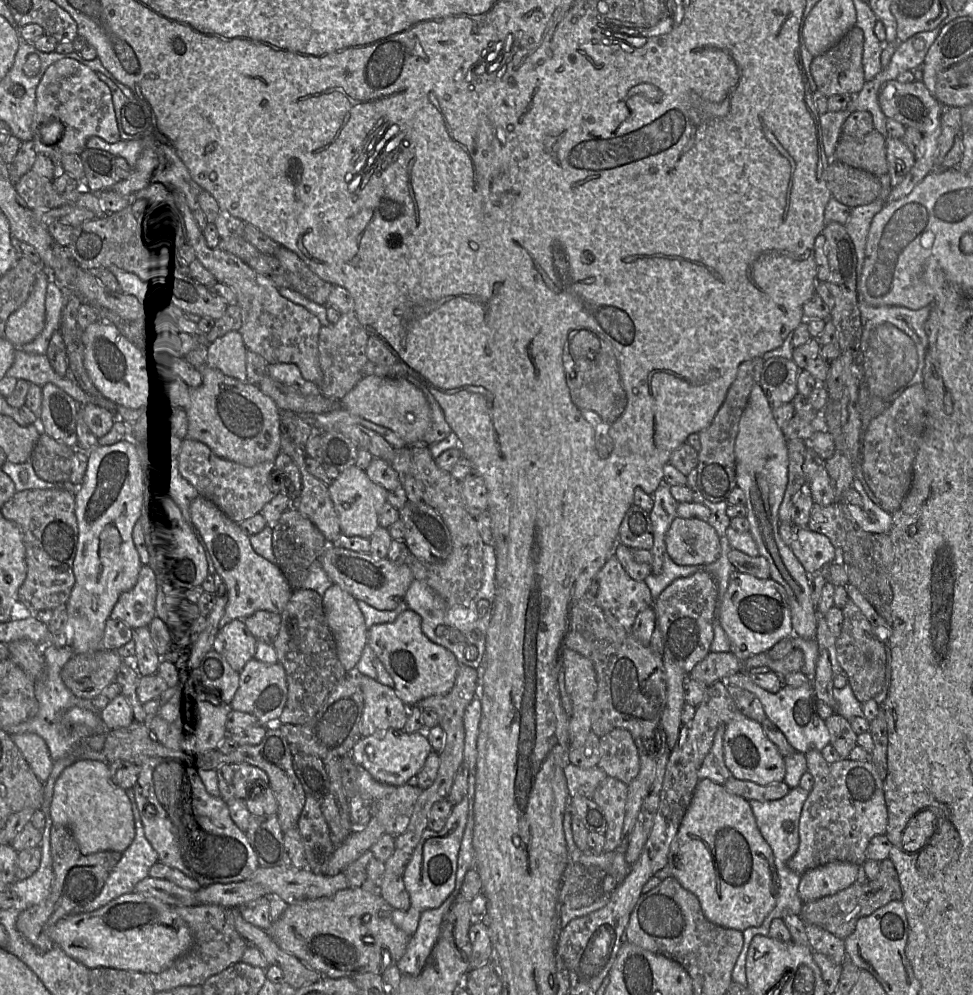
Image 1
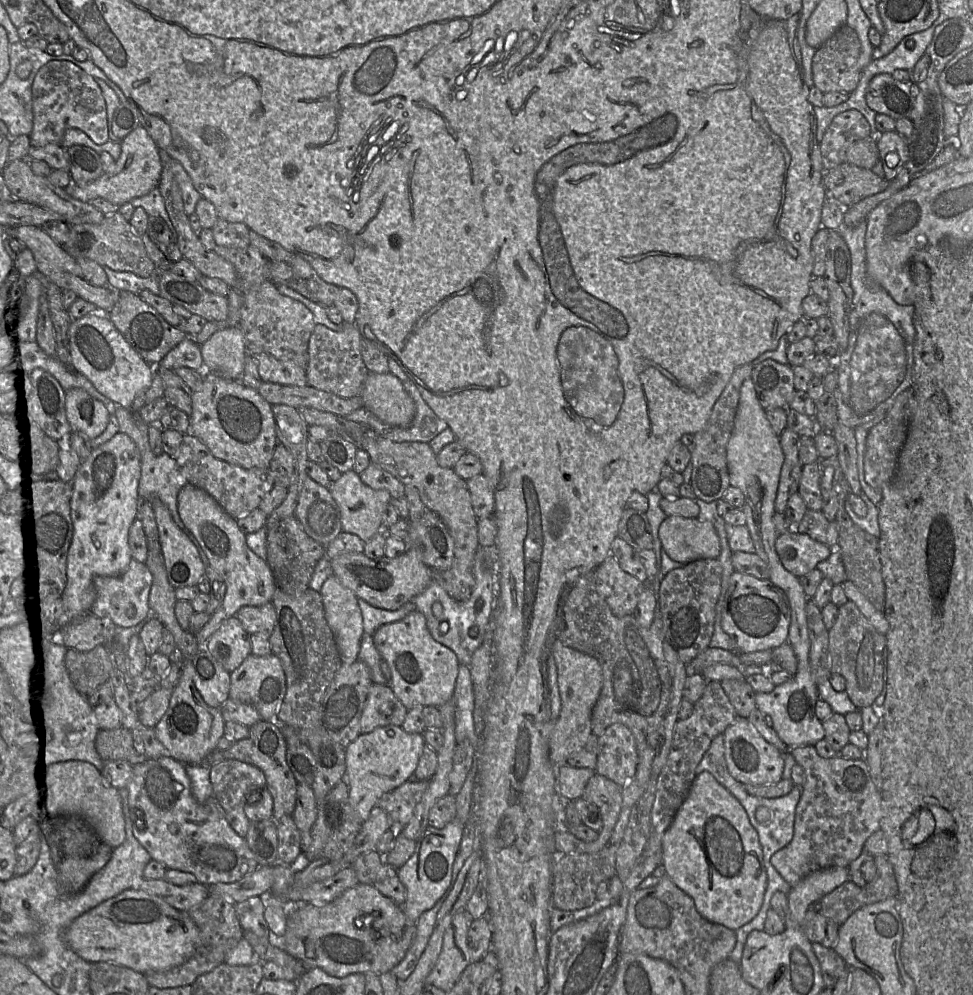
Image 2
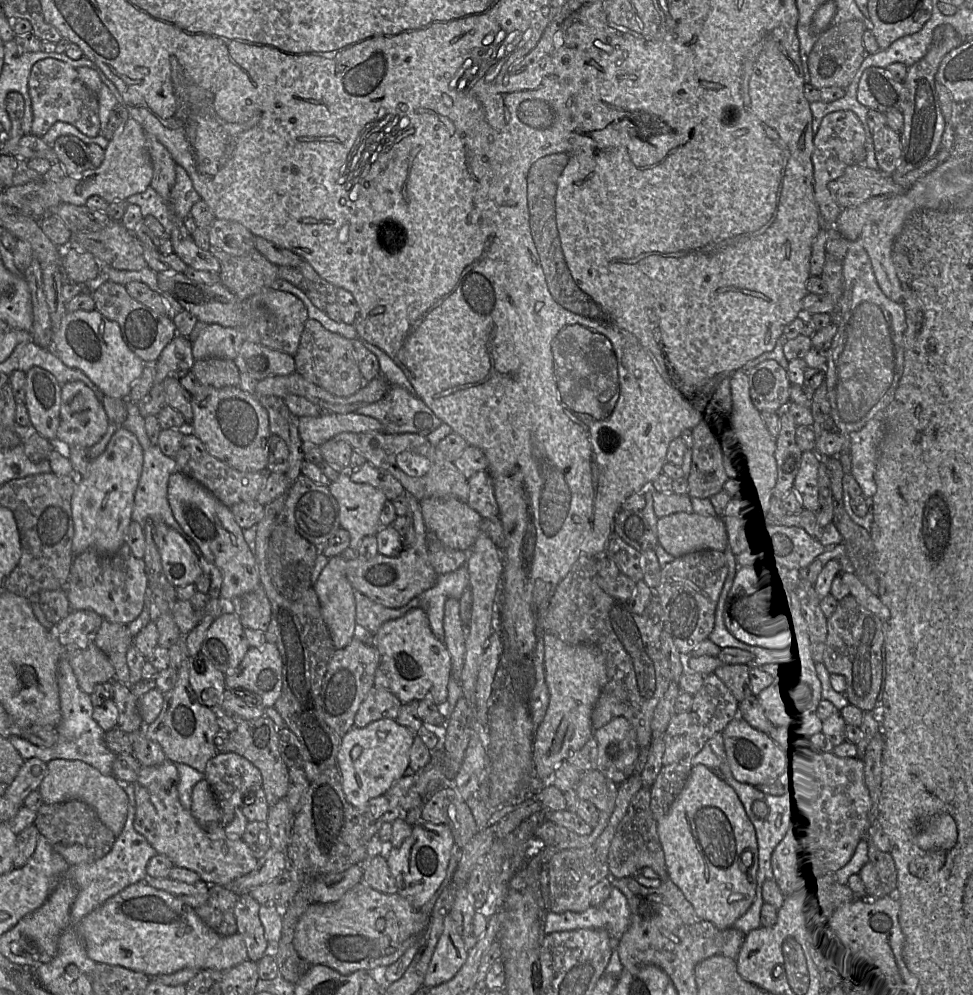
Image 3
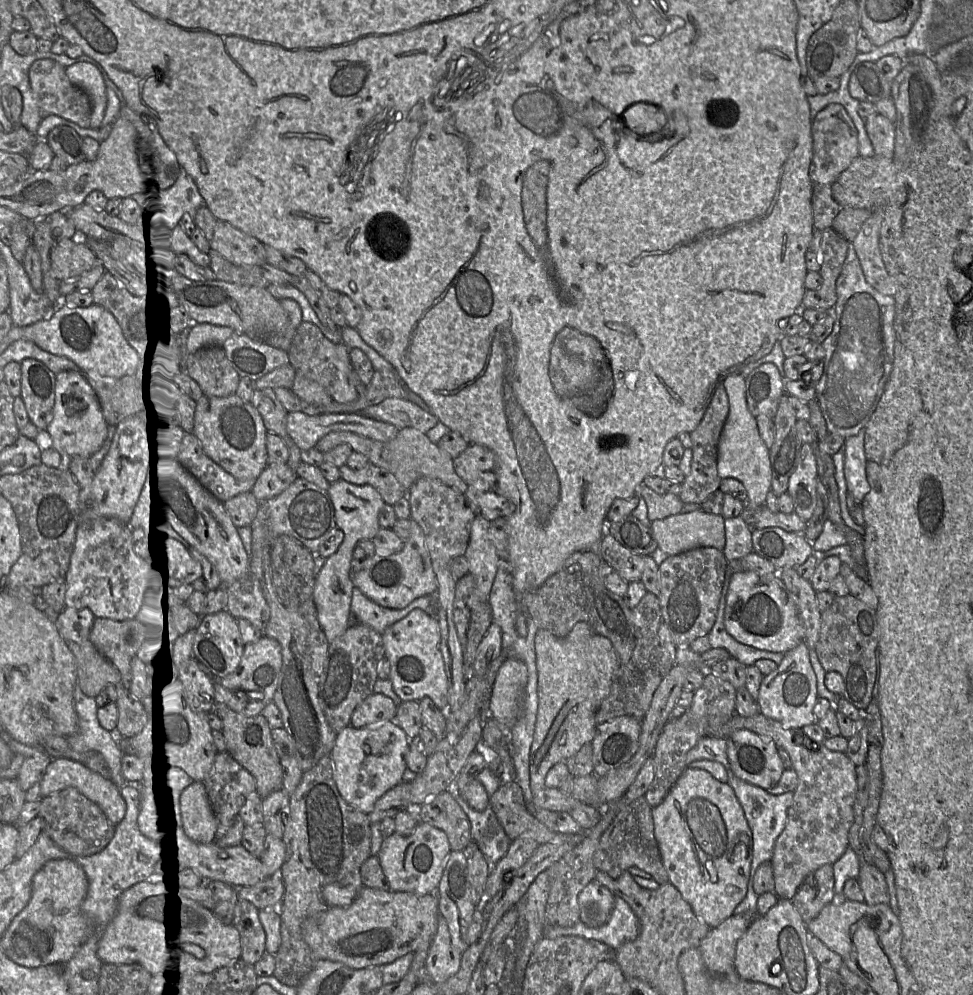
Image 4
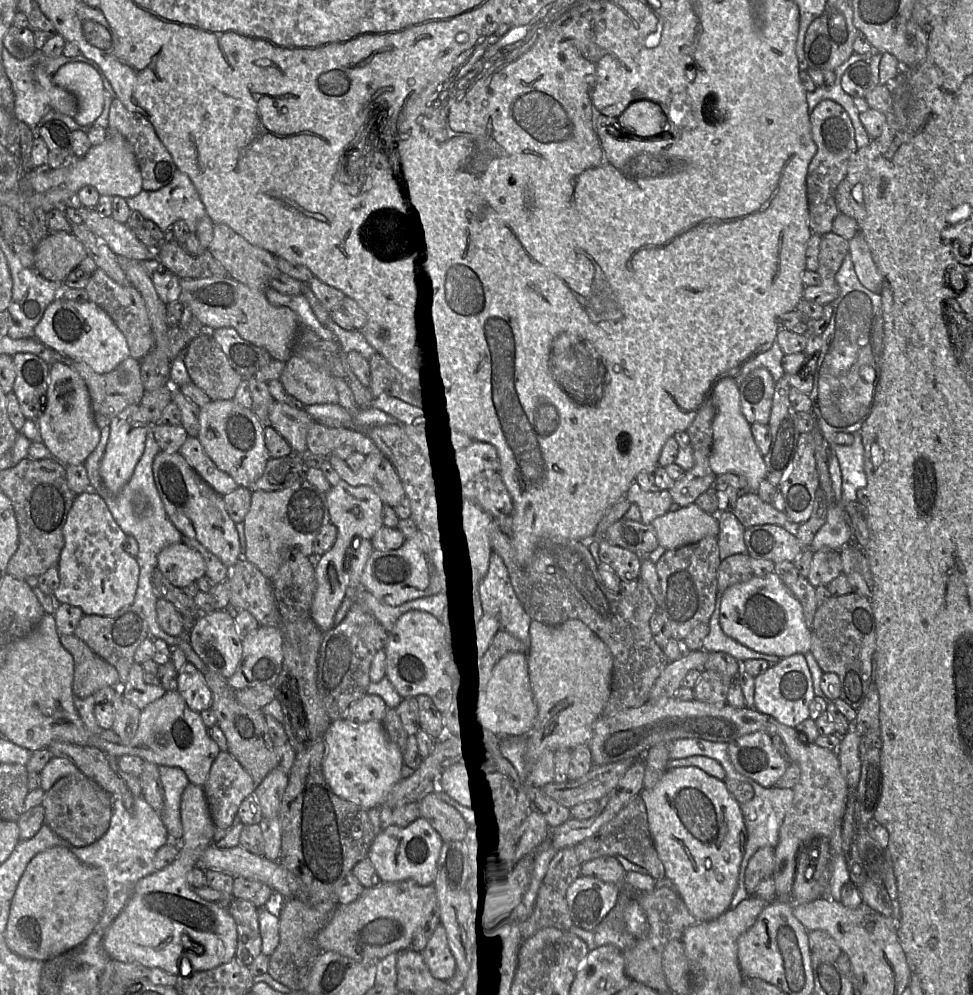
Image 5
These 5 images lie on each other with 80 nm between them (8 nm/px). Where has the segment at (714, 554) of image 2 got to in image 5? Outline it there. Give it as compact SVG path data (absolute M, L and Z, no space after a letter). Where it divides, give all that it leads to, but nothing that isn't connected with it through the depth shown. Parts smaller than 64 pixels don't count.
M695 504L669 511L655 518L651 525L659 545L666 550L696 543L708 536L718 537L719 534L717 515L708 514Z

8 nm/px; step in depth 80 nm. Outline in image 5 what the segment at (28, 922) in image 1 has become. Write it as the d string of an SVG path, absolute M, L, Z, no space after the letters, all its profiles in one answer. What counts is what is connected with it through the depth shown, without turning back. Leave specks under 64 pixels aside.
M72 775L60 778L45 792L42 806L45 824L75 847L89 846L102 838L109 829L113 797L93 780Z

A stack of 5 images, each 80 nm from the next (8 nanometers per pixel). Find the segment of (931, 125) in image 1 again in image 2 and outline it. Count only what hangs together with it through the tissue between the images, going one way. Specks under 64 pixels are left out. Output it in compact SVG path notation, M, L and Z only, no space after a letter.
M881 73L870 80L865 98L876 113L886 114L894 120L910 119L919 93L914 82L898 81L891 74Z

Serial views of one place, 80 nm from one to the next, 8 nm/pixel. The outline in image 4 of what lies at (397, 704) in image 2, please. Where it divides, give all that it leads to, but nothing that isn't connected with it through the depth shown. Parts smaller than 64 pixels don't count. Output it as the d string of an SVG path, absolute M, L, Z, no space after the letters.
M372 693L353 711L350 726L363 728L383 721L394 721L397 711L394 701L381 693Z

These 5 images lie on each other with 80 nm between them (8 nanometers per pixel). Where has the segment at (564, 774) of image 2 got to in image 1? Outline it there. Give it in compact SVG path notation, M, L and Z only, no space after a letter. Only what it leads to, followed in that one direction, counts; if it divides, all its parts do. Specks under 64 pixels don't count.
M568 764L564 768L564 773L571 797L583 796L591 799L600 783L608 777L606 773L597 766L583 769Z

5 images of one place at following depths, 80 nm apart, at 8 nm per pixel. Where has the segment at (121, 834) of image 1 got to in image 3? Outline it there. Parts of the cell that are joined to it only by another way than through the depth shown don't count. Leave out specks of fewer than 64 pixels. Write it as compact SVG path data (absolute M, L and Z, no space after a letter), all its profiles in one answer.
M54 759L47 763L47 773L39 786L45 804L80 800L89 805L102 823L118 837L127 818L128 797L122 784L113 776L104 776L96 768L78 760Z

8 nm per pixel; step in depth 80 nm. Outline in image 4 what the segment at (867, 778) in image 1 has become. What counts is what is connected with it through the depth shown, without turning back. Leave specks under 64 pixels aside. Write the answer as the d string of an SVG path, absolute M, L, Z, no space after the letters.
M761 713L752 717L733 715L716 732L711 732L707 737L727 739L734 732L746 729L761 737L772 740L778 748L784 749L790 756L798 783L794 791L792 805L788 809L787 823L775 842L771 865L775 883L774 893L778 899L791 900L798 888L820 867L833 865L849 848L848 833L854 821L853 806L857 793L855 765L841 752L833 752L824 746L811 741L801 730L784 728L780 722L770 719Z

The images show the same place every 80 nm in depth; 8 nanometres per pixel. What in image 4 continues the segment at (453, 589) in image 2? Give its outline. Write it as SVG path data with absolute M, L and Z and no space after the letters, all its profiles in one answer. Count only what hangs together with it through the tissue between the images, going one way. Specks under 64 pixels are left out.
M402 428L392 440L386 442L369 439L350 431L335 431L323 436L315 448L324 453L340 444L348 444L353 451L365 455L370 463L391 472L406 491L422 477L438 479L462 494L467 490L468 485L454 470L453 458L416 428Z

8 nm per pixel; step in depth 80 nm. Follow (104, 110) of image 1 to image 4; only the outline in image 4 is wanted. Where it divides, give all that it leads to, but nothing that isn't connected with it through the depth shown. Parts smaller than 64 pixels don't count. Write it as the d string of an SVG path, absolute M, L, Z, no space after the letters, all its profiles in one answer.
M52 59L36 60L29 70L30 85L35 94L43 118L59 116L82 128L90 128L92 105L88 94L70 82L65 68Z

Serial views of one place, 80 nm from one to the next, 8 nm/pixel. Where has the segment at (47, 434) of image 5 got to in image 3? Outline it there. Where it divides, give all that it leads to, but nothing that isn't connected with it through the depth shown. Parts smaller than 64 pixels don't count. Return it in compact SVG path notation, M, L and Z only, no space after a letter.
M74 381L61 386L57 439L69 447L90 448L104 436L108 426L101 401L85 383Z

